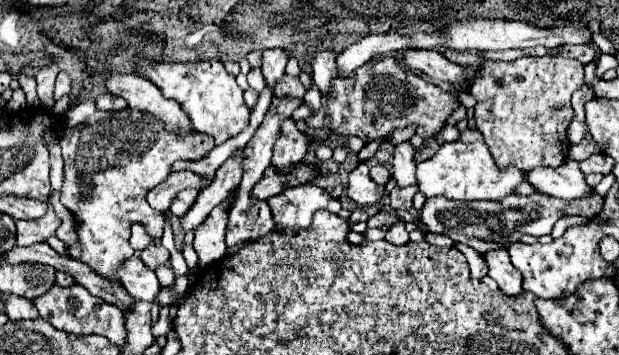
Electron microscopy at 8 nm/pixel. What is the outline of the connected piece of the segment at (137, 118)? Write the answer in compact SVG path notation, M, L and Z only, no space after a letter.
M125 109L125 111L95 111L83 125L71 129L61 137L65 179L61 187L61 203L81 221L77 229L79 245L67 247L73 259L89 265L99 275L105 275L113 285L121 285L117 271L125 259L133 257L129 245L129 225L139 221L155 237L155 245L141 251L141 261L147 267L159 267L169 261L169 251L161 249L163 215L149 209L145 195L151 187L165 181L177 159L201 159L215 143L211 135L195 133L185 139L167 133L153 115Z

